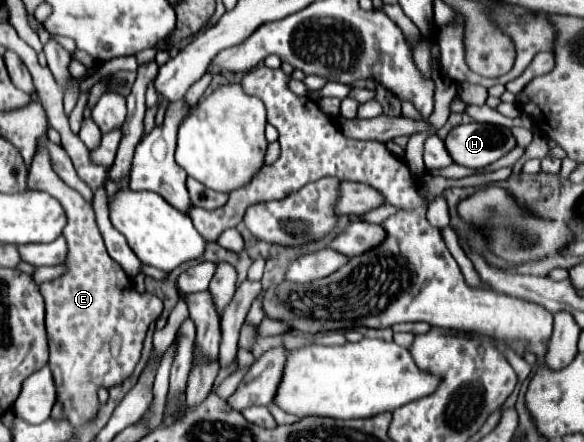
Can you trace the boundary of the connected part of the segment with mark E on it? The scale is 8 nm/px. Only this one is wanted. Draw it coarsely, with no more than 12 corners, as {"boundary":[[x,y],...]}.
{"boundary":[[45,146],[29,188],[67,212],[43,282],[49,368],[71,424],[139,362],[163,302],[107,254],[93,206]]}

